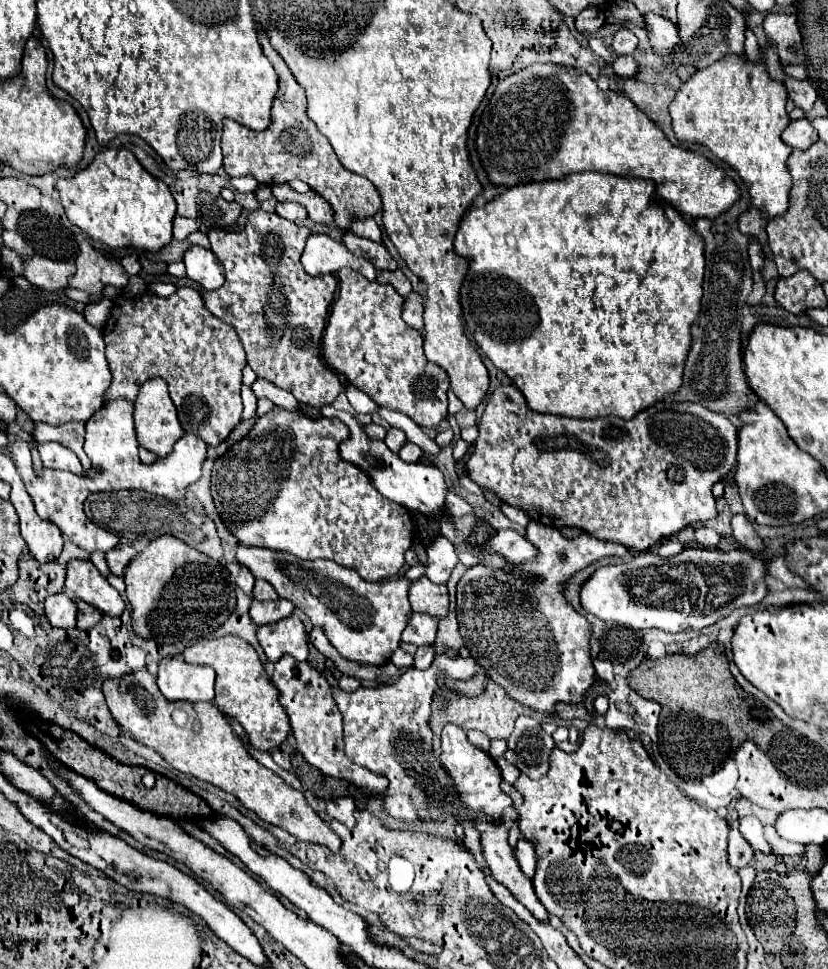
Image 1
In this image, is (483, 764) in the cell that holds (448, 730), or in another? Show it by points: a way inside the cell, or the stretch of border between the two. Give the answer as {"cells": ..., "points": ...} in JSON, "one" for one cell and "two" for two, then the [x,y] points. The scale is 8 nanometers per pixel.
{"cells":"one","points":[[453,739],[477,761]]}

